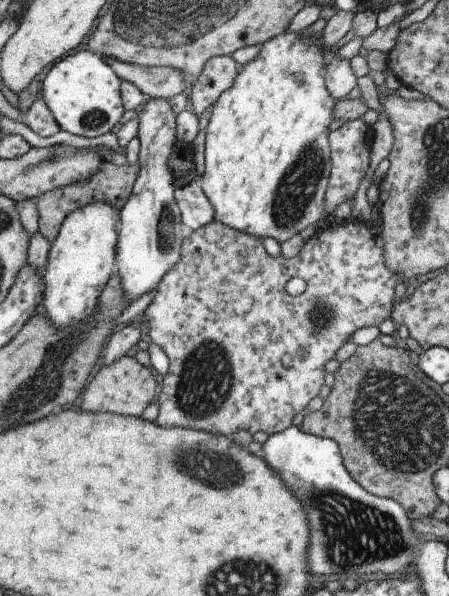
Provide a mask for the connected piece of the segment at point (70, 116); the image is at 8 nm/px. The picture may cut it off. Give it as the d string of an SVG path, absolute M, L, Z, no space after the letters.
M90 49L78 50L48 70L42 82L42 98L63 130L94 138L115 130L129 116L121 99L122 83L103 56Z

